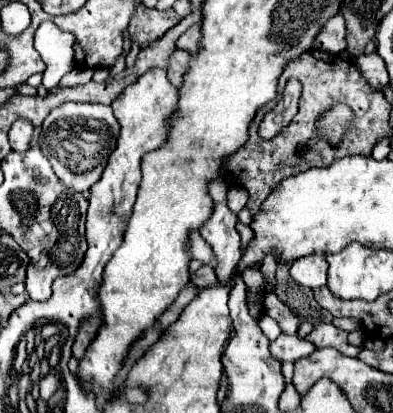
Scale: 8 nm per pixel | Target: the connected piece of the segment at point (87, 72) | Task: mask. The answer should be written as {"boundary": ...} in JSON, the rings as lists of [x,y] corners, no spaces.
{"boundary":[[[88,67],[74,68],[74,70],[63,76],[59,83],[59,86],[75,87],[84,85],[91,81],[93,74],[94,71]]]}

